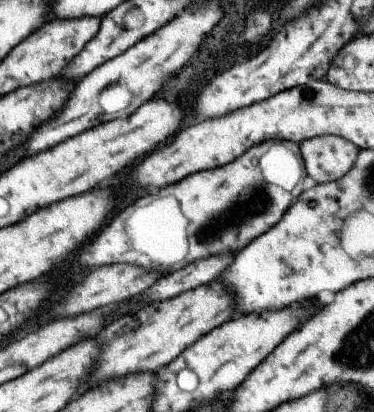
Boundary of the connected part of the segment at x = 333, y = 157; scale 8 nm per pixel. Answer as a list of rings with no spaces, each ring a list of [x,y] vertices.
[[[326,134],[311,137],[295,145],[302,157],[302,166],[317,184],[336,181],[352,167],[358,155],[356,145],[342,137]]]

